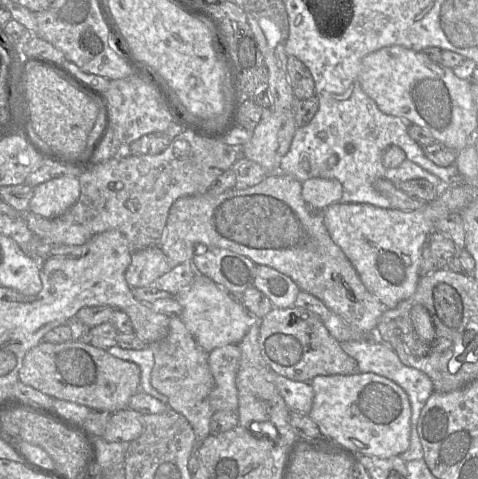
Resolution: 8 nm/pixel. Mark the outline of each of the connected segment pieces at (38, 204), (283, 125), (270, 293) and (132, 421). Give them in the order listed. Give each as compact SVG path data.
M62 175L34 188L28 211L46 219L65 214L78 200L80 184L77 177Z
M293 108L282 111L264 109L263 118L241 153L267 172L277 172L296 130Z
M265 265L256 266L253 285L270 299L275 308L281 309L294 307L301 291L289 276Z
M126 408L112 414L101 436L107 442L131 442L144 431L144 415Z

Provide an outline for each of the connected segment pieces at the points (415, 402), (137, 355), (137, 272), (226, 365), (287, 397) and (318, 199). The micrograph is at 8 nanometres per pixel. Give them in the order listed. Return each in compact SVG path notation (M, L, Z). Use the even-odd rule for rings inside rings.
M376 332L370 335L375 338L367 340L345 341L341 342L341 348L358 363L360 373L375 373L386 377L398 384L408 395L411 404L411 437L409 448L399 455L405 462L423 459L423 447L419 439L417 424L421 411L428 398L434 391L431 379L423 372L404 365L395 351L386 343L377 338Z
M118 345L107 350L112 356L136 363L141 371L140 390L168 404L168 399L159 393L151 384L151 371L154 366L154 355L150 347L140 350L124 349Z
M151 246L132 253L125 279L131 288L150 287L171 269L160 246Z
M236 344L218 347L209 353L209 366L215 380L209 401L214 412L238 411L236 376L240 359L241 351Z
M272 370L269 371L269 381L276 386L290 411L309 415L314 399L310 382L293 381Z
M310 178L302 182L303 200L317 211L323 211L328 206L339 203L342 194L341 183L334 179Z

